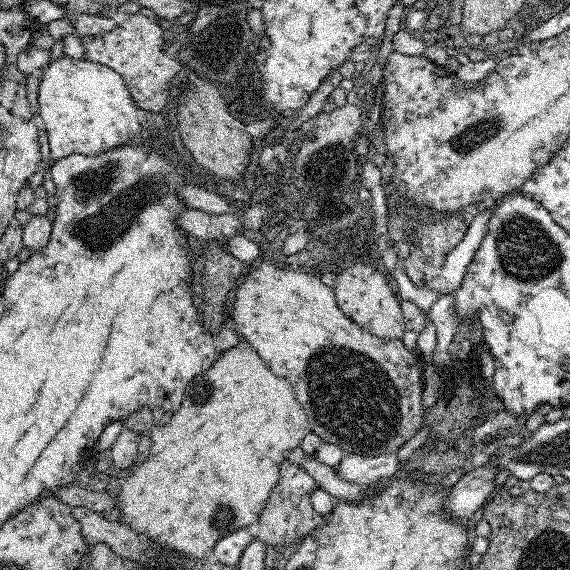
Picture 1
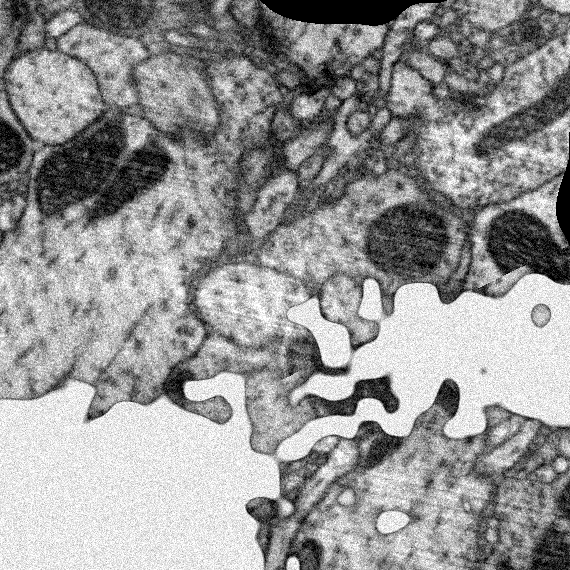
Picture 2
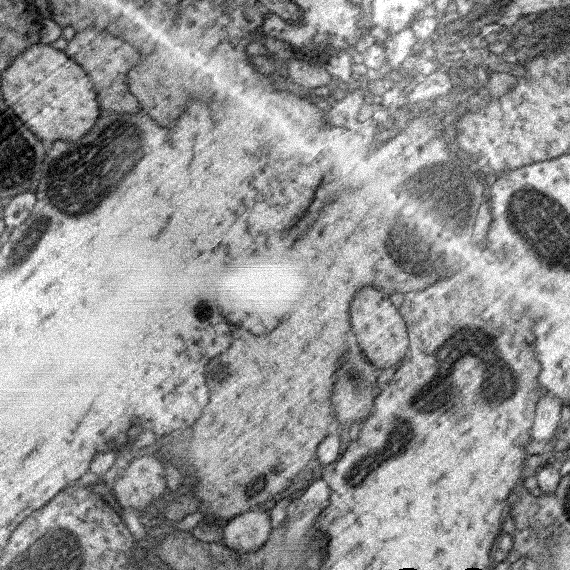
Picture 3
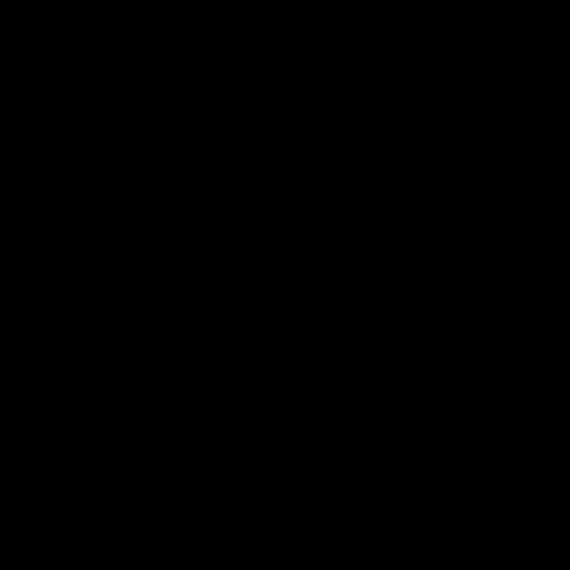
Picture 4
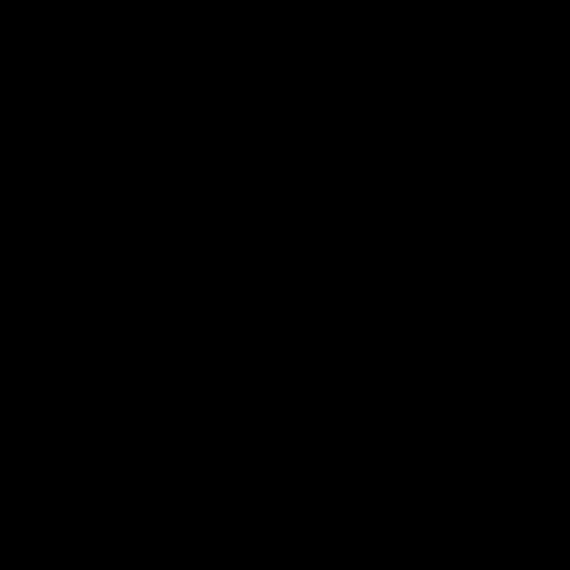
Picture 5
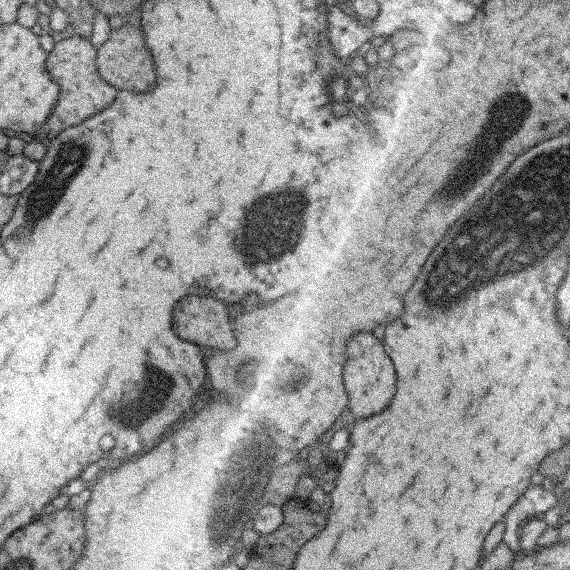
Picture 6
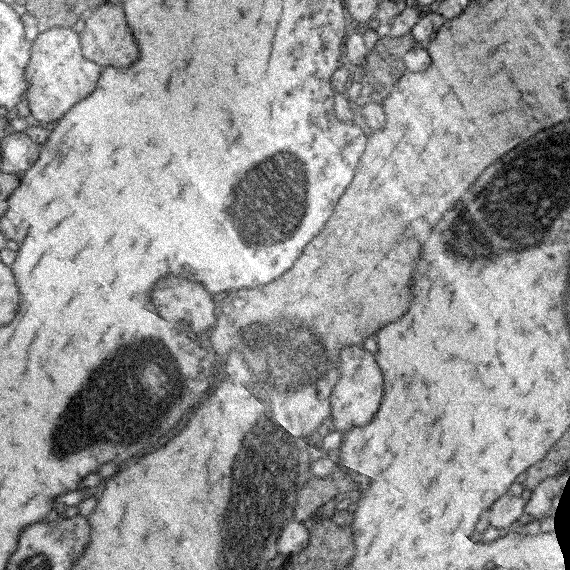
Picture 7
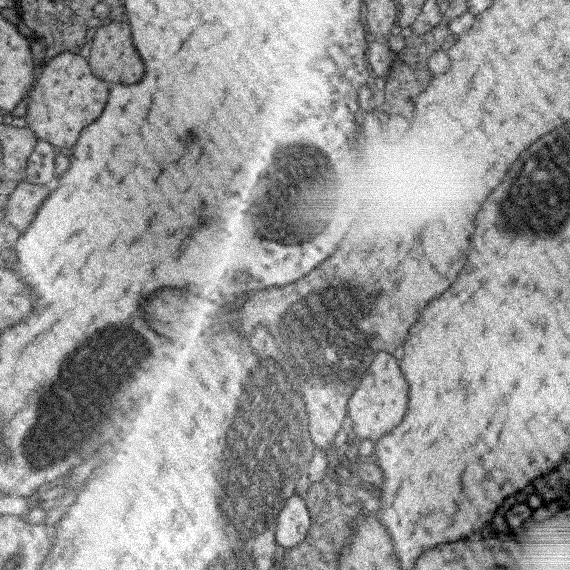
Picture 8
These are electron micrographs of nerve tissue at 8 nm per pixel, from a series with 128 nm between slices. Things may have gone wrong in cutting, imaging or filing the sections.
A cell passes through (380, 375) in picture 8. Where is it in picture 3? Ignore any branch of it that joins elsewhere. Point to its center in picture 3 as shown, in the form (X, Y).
(378, 329)

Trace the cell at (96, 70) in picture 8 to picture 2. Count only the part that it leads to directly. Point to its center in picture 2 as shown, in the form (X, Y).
(168, 75)

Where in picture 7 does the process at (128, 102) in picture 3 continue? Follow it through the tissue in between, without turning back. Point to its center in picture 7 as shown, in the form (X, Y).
(58, 76)

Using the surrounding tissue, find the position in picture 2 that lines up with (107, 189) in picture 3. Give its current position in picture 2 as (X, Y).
(95, 180)

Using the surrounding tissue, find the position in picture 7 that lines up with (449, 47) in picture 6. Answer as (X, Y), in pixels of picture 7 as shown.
(432, 47)

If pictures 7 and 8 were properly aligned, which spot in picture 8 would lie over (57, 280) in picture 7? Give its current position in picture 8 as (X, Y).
(39, 279)

